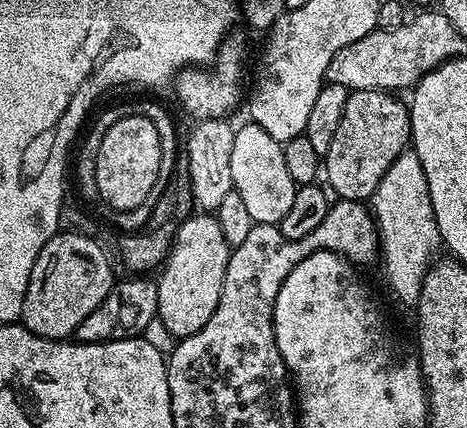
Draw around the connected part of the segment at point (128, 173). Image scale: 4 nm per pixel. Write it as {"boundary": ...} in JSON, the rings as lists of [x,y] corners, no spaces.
{"boundary":[[[134,114],[119,120],[103,136],[102,147],[99,148],[96,160],[96,191],[99,200],[104,200],[110,208],[120,213],[128,213],[139,205],[147,206],[160,179],[161,159],[160,136],[150,119],[142,114]]]}

